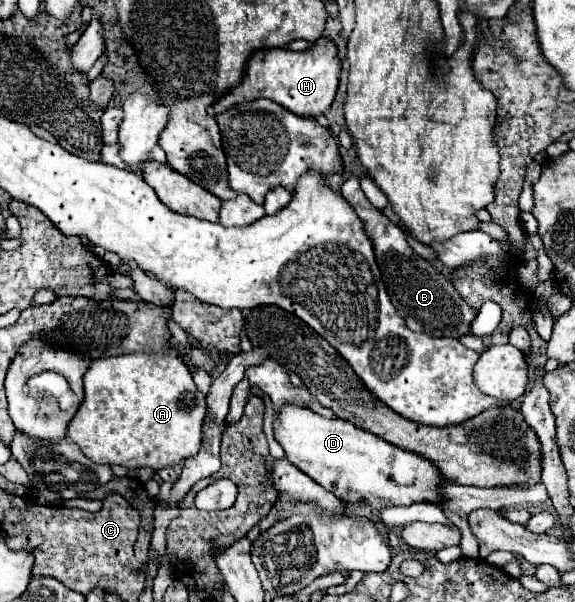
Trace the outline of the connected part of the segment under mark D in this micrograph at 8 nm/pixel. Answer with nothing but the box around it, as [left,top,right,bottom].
[274,406,446,510]

